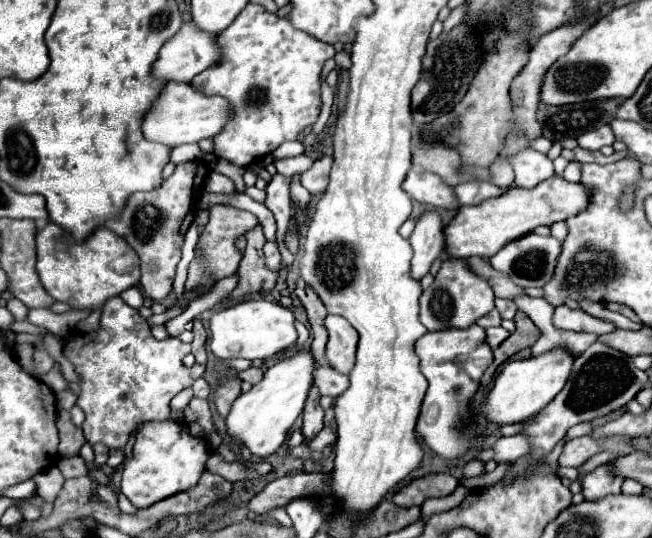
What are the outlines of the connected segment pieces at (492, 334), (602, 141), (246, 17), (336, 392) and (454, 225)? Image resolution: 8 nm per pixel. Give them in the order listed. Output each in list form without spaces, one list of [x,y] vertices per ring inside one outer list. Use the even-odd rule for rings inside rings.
[[[498,326],[498,328],[486,328],[486,342],[492,348],[498,348],[506,338],[508,338],[508,332],[502,326]]]
[[[602,126],[602,128],[598,128],[598,130],[590,130],[590,132],[582,134],[582,136],[578,136],[576,142],[578,142],[580,148],[586,148],[586,150],[600,150],[602,146],[614,142],[614,134],[612,134],[610,126]]]
[[[248,4],[248,6],[236,16],[236,20],[218,36],[218,44],[222,46],[222,62],[218,62],[216,66],[212,66],[212,68],[204,70],[202,74],[194,76],[192,84],[194,84],[194,88],[198,88],[202,94],[220,94],[220,96],[224,96],[224,98],[232,104],[232,108],[234,108],[234,118],[232,118],[232,122],[228,122],[228,124],[226,124],[226,130],[222,130],[222,132],[214,138],[214,144],[216,144],[214,154],[216,154],[218,158],[230,160],[230,162],[236,164],[236,166],[250,166],[252,160],[262,158],[264,154],[274,152],[282,142],[286,142],[286,140],[298,140],[298,136],[318,120],[318,116],[320,116],[320,106],[322,106],[322,100],[320,100],[320,72],[322,72],[324,62],[326,62],[328,58],[332,58],[336,52],[334,52],[334,48],[332,48],[330,44],[320,42],[320,40],[312,38],[310,34],[292,28],[292,24],[290,24],[286,18],[278,18],[276,14],[270,14],[270,12],[266,12],[262,6],[256,6],[256,4]]]
[[[322,366],[316,370],[316,388],[320,390],[322,396],[334,396],[338,398],[346,388],[348,388],[348,376],[336,372],[330,366]]]
[[[560,176],[544,180],[538,188],[508,188],[502,196],[484,200],[478,206],[464,206],[456,218],[444,228],[446,250],[452,258],[494,256],[506,242],[530,234],[536,226],[552,226],[554,222],[568,220],[570,216],[586,210],[590,202],[590,188],[580,182],[566,182]]]

